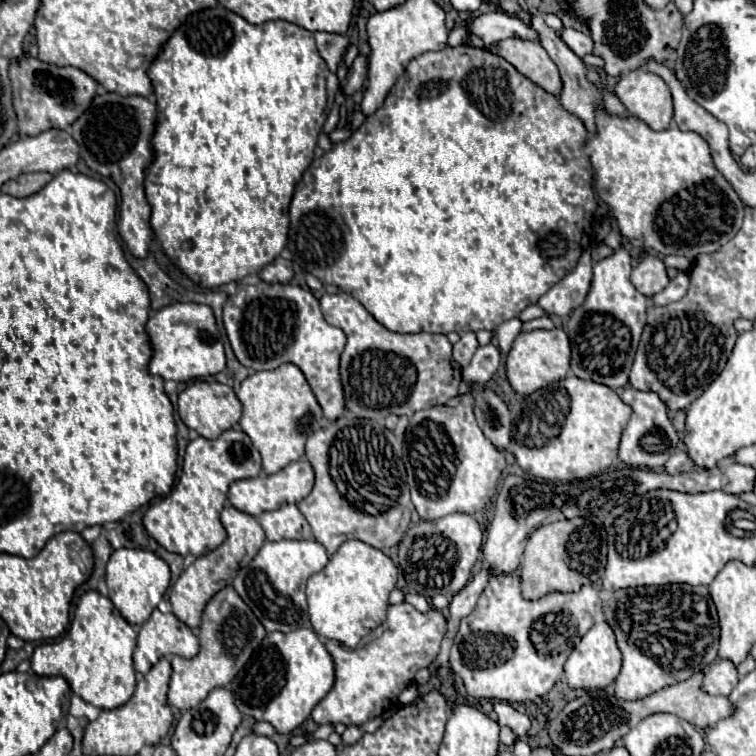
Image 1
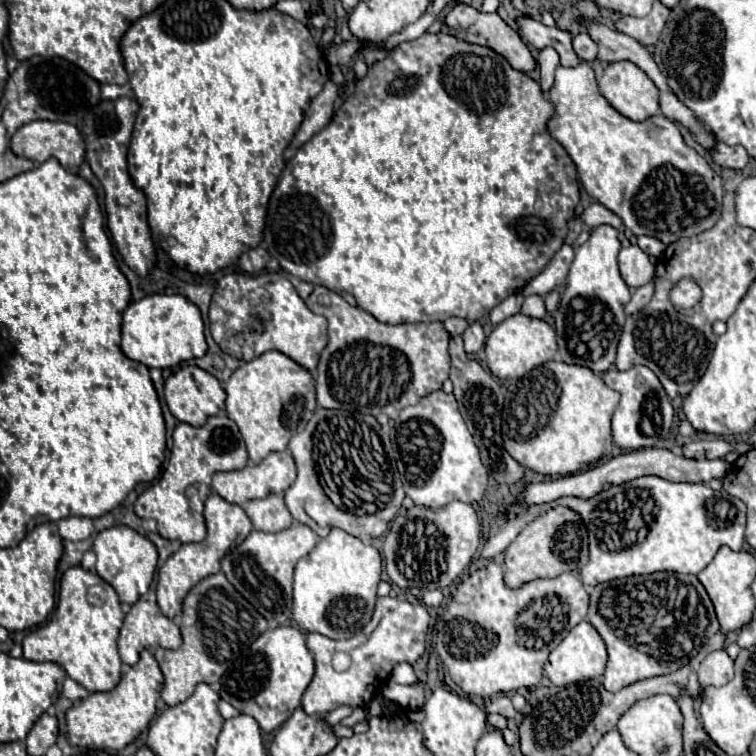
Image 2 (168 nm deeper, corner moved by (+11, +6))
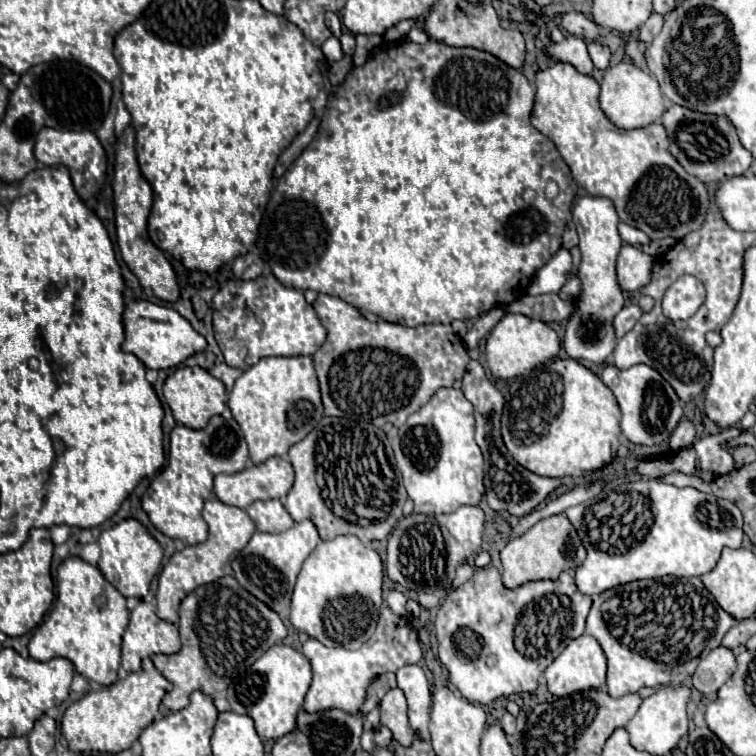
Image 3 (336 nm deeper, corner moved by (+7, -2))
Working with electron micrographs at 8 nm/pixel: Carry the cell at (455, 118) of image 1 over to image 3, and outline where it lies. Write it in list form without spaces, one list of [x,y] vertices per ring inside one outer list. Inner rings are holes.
[[[410,39],[396,41],[390,47],[386,45],[380,53],[372,55],[364,67],[354,67],[346,75],[338,93],[332,95],[326,105],[322,115],[324,123],[320,123],[314,141],[284,173],[282,183],[286,189],[278,187],[272,193],[262,219],[262,233],[256,241],[256,247],[262,249],[262,259],[272,267],[276,279],[288,287],[344,297],[344,301],[356,305],[360,311],[370,311],[388,323],[404,327],[428,323],[450,325],[454,319],[468,321],[488,313],[494,307],[510,305],[526,295],[532,277],[558,253],[558,247],[562,247],[562,233],[566,223],[572,219],[572,205],[578,193],[578,185],[556,145],[530,123],[534,99],[536,91],[530,81],[518,69],[510,69],[504,61],[486,51],[472,47],[456,49],[438,43],[436,39],[430,39],[426,45],[412,43]],[[548,181],[556,181],[558,185],[558,195],[554,199],[544,195]]]

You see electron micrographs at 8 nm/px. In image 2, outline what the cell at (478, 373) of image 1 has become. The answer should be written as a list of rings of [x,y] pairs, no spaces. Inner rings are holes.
[[[480,323],[468,325],[462,339],[464,339],[464,351],[466,353],[478,353],[484,347],[484,339],[486,339],[484,331],[482,331],[482,325]]]

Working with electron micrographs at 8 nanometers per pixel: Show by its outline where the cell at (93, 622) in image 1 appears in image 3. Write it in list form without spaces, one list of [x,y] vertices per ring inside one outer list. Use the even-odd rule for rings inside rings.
[[[68,557],[58,567],[56,583],[58,583],[56,605],[32,635],[28,643],[30,657],[34,661],[50,661],[54,657],[64,657],[72,661],[76,673],[86,677],[90,683],[110,687],[118,679],[120,643],[122,633],[130,619],[126,599],[104,579],[98,567],[82,561],[80,557]],[[102,593],[108,597],[108,607],[104,609],[96,605],[96,599]]]

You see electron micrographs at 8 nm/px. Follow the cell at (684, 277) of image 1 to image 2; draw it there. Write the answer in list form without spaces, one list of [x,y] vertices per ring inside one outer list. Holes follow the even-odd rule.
[[[648,283],[648,285],[642,285],[642,287],[634,289],[632,299],[630,299],[628,305],[624,307],[624,313],[626,313],[626,315],[632,315],[632,313],[640,311],[640,309],[652,299],[652,295],[654,295],[654,283]]]

